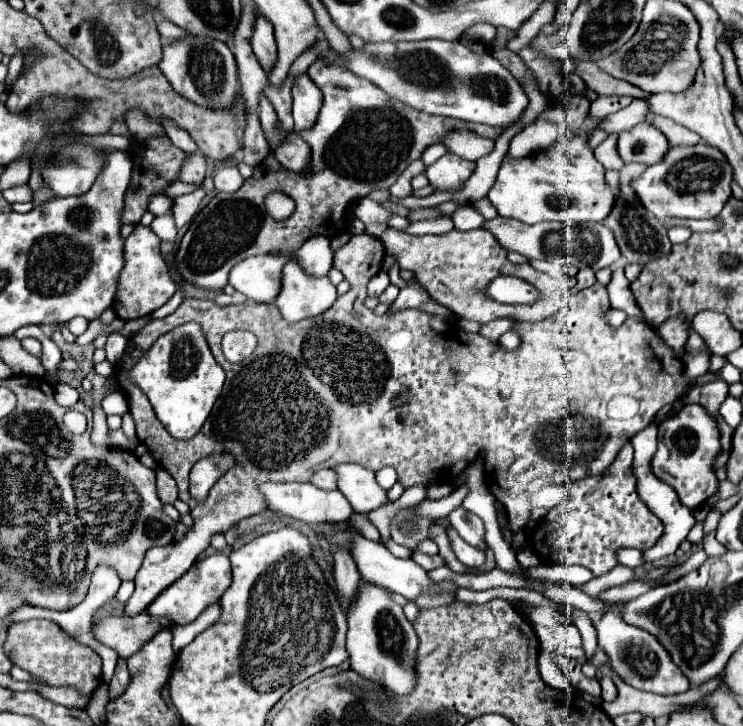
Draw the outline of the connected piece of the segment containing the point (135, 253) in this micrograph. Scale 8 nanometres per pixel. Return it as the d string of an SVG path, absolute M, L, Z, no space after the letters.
M137 225L135 231L125 239L125 269L121 271L117 299L113 303L115 313L125 321L151 315L155 309L165 305L175 293L175 283L161 257L159 245L161 239L151 231L151 227L145 225Z

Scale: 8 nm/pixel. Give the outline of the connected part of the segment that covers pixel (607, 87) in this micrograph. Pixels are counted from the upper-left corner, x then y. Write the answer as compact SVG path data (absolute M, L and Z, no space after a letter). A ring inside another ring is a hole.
M581 61L579 63L577 75L587 83L589 89L593 89L599 95L629 95L629 97L637 97L637 99L647 95L641 89L633 87L631 83L607 75L595 63L589 63L589 61Z

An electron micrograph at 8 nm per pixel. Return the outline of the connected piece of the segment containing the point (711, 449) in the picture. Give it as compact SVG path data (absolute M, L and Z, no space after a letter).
M695 403L683 405L673 417L659 425L659 449L653 457L653 473L661 481L669 483L677 491L681 503L689 509L703 505L717 489L713 463L721 451L719 437L721 433L717 431L717 419L713 419L705 407Z

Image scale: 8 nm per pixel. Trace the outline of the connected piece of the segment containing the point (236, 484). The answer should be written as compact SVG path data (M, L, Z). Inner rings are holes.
M367 233L353 235L349 243L335 253L333 261L333 267L337 267L345 275L345 281L349 281L351 289L345 295L341 295L329 307L329 311L297 323L287 323L277 311L275 303L247 301L241 305L219 307L207 299L185 299L173 315L165 319L151 319L139 333L135 333L129 339L127 351L115 363L115 375L119 379L121 389L125 391L129 413L135 419L137 437L149 447L155 461L173 475L179 487L179 499L189 503L195 523L181 541L175 541L169 547L153 547L147 551L145 561L135 577L135 591L131 599L125 603L125 615L143 613L161 591L165 591L181 575L185 575L193 567L197 557L209 547L213 533L225 533L241 519L265 511L265 499L259 493L261 483L303 483L309 481L317 469L335 467L339 463L359 463L373 471L379 471L381 467L389 465L399 475L399 483L405 489L409 489L419 483L455 481L461 475L461 471L478 457L479 452L487 448L487 487L491 489L495 499L505 507L512 532L517 532L527 525L525 532L531 533L529 541L533 547L533 533L545 523L545 517L551 509L536 507L531 512L529 497L541 487L549 485L569 485L571 491L571 485L575 481L581 481L587 475L601 475L619 455L621 447L627 441L631 441L631 437L637 435L637 431L645 429L655 419L661 407L675 403L679 397L687 393L689 387L693 387L683 375L681 361L657 337L651 325L641 323L633 317L629 317L619 329L607 323L605 313L613 307L609 303L607 287L601 283L595 283L593 287L573 293L567 299L567 305L549 319L529 324L517 321L513 325L513 331L519 333L521 344L515 351L505 351L503 347L491 343L479 333L459 331L462 329L447 325L447 321L419 309L405 309L385 315L375 315L371 309L365 311L363 301L367 283L381 271L383 259L385 247L377 237L371 237ZM189 321L201 325L213 357L227 373L227 381L223 385L221 397L213 407L213 413L209 415L201 431L193 439L179 441L171 439L171 435L163 429L163 423L159 423L159 419L155 417L155 411L147 395L135 383L127 381L127 373L131 371L133 363L141 355L145 355L145 351L161 335ZM233 329L253 331L259 339L259 347L255 349L255 353L237 365L229 363L221 350L223 336ZM313 369L321 369L321 379ZM493 440L496 440L496 449L495 445L488 447ZM221 451L229 451L235 455L235 467L231 467L211 487L205 501L193 499L189 495L191 467L199 459Z

